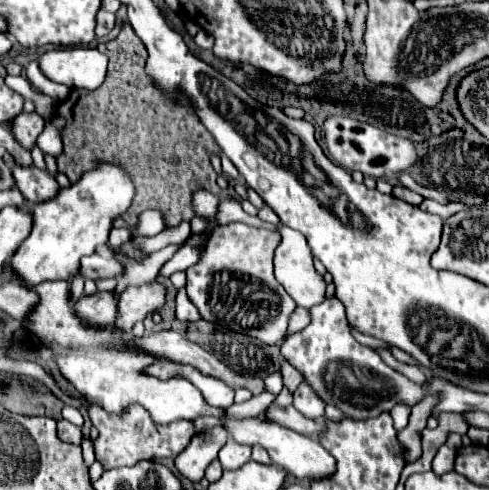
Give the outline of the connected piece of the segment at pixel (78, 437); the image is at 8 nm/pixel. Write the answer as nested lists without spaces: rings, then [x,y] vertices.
[[[58,421],[58,437],[66,443],[72,443],[72,445],[80,445],[82,443],[82,431],[80,427],[68,423],[68,421]]]

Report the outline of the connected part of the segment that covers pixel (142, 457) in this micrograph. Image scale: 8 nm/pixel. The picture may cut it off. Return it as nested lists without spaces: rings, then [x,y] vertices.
[[[80,401],[80,405],[86,407],[92,425],[98,429],[98,437],[92,439],[92,447],[96,461],[100,461],[104,469],[132,467],[140,461],[160,461],[168,457],[178,457],[188,447],[190,439],[196,435],[196,427],[192,421],[174,421],[168,425],[158,425],[152,421],[150,413],[138,403],[128,405],[122,413],[110,413],[86,401]]]

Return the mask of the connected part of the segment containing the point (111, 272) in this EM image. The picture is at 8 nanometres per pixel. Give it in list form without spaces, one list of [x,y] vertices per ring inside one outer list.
[[[90,255],[82,259],[82,277],[98,281],[98,279],[118,279],[122,277],[122,265],[112,259],[112,255]]]

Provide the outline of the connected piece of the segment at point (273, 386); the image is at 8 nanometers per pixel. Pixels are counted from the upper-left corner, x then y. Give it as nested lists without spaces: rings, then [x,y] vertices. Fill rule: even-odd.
[[[281,369],[276,373],[267,375],[263,382],[265,384],[266,391],[271,392],[274,395],[278,395],[283,388]]]

